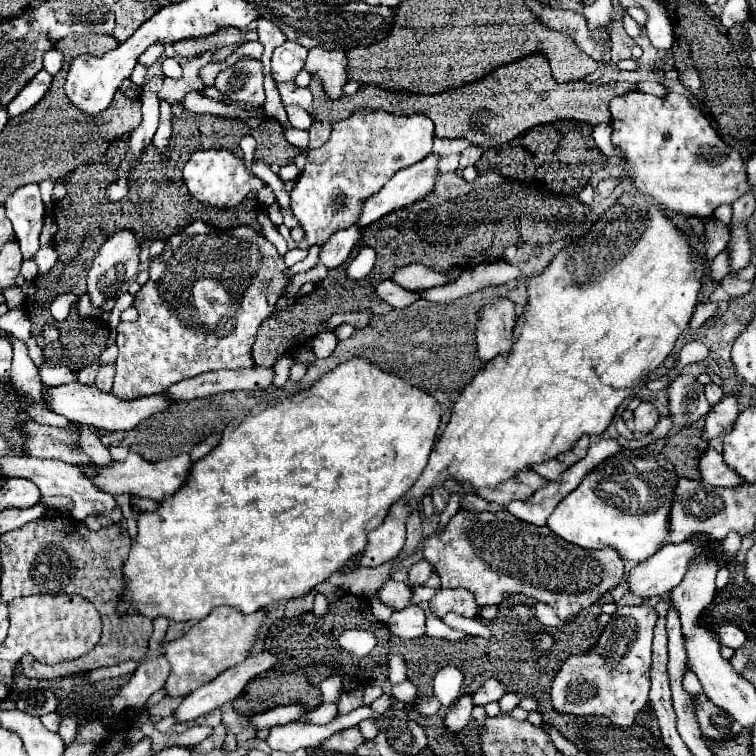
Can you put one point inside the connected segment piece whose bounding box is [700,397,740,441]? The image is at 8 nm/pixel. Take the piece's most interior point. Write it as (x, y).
(720, 416)

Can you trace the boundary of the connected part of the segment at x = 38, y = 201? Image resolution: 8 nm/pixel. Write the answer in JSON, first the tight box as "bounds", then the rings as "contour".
{"bounds":[6,185,44,261],"contour":[[[24,185],[22,189],[14,191],[6,199],[6,215],[14,225],[20,251],[24,255],[24,261],[30,259],[38,251],[38,235],[42,231],[44,223],[44,203],[40,197],[40,189],[30,185]]]}

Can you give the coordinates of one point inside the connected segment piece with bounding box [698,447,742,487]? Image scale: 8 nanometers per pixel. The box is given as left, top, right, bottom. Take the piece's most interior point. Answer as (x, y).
(713, 469)

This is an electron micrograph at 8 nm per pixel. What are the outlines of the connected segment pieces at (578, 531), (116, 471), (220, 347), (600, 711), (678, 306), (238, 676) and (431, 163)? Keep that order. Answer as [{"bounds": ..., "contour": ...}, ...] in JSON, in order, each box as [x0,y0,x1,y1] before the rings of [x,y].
[{"bounds":[548,449,678,561],"contour":[[[626,449],[598,465],[576,491],[564,497],[552,515],[548,527],[558,537],[582,549],[612,547],[628,561],[646,561],[666,541],[670,533],[670,509],[678,475],[674,465],[646,449]]]},{"bounds":[94,453,192,501],"contour":[[[130,453],[126,461],[114,461],[112,467],[98,467],[98,477],[94,479],[94,483],[110,495],[134,493],[138,497],[162,501],[164,497],[174,495],[176,491],[180,491],[184,487],[182,483],[186,483],[190,469],[192,469],[192,459],[190,459],[188,453],[176,455],[174,459],[164,459],[164,461],[158,461],[158,463],[150,463],[136,453]]]},{"bounds":[114,221,288,401],"contour":[[[194,221],[178,235],[170,237],[162,255],[150,261],[150,279],[134,295],[138,319],[132,323],[122,321],[116,327],[116,347],[120,353],[116,361],[114,395],[122,401],[140,399],[162,393],[172,383],[206,371],[252,367],[250,349],[258,325],[272,313],[286,283],[288,275],[282,255],[270,241],[254,233],[252,227],[216,229],[204,221]]]},{"bounds":[552,605,658,727],"contour":[[[622,605],[610,617],[596,647],[582,655],[572,655],[560,667],[552,683],[552,705],[556,711],[572,715],[602,715],[614,721],[614,725],[630,727],[636,713],[646,705],[650,691],[650,657],[652,657],[652,633],[658,621],[658,613],[652,605]]]},{"bounds":[360,187,702,567],"contour":[[[626,187],[624,195],[620,197],[620,201],[608,209],[588,231],[588,235],[580,237],[578,243],[568,245],[566,249],[562,249],[554,261],[548,265],[548,269],[536,277],[530,279],[528,283],[528,303],[524,307],[524,313],[518,317],[516,325],[514,325],[514,345],[512,351],[506,355],[500,355],[498,359],[492,359],[490,363],[486,363],[476,377],[472,379],[472,383],[468,383],[464,387],[464,391],[460,393],[458,401],[454,403],[452,409],[452,417],[444,429],[444,433],[440,435],[440,439],[436,441],[428,465],[424,467],[422,475],[418,477],[418,481],[412,485],[412,489],[404,495],[402,501],[394,503],[394,507],[390,509],[388,517],[384,519],[384,523],[368,535],[368,545],[364,555],[360,557],[360,565],[362,567],[378,567],[390,559],[394,559],[402,545],[404,545],[404,535],[406,535],[406,519],[414,509],[420,509],[420,499],[424,495],[430,495],[434,489],[444,487],[446,481],[456,481],[456,483],[468,483],[474,489],[482,489],[482,487],[498,487],[502,481],[508,481],[512,477],[516,477],[520,471],[530,469],[536,463],[544,463],[548,459],[554,459],[562,453],[568,453],[570,449],[574,449],[574,445],[578,443],[578,439],[582,435],[600,435],[604,433],[604,429],[610,425],[618,405],[632,393],[632,389],[638,385],[640,379],[644,379],[648,373],[652,373],[672,351],[676,339],[682,335],[682,331],[688,327],[690,317],[694,313],[694,305],[696,305],[696,297],[700,291],[700,277],[702,277],[702,261],[698,259],[696,253],[690,251],[686,237],[674,227],[674,223],[670,219],[664,217],[664,213],[660,211],[660,207],[654,205],[654,211],[650,211],[650,199],[640,197],[632,191],[632,187]]]},{"bounds":[172,651,276,723],"contour":[[[264,651],[264,653],[258,653],[256,657],[248,657],[240,665],[230,667],[230,671],[224,671],[218,679],[214,679],[214,683],[208,683],[206,687],[192,691],[180,703],[180,707],[172,713],[176,723],[194,721],[194,719],[210,713],[212,709],[222,707],[228,701],[234,701],[252,677],[274,667],[274,663],[276,663],[276,657]]]},{"bounds":[356,155,438,227],"contour":[[[428,155],[420,163],[400,169],[380,191],[370,195],[362,203],[362,211],[356,225],[366,227],[374,223],[374,219],[380,219],[382,215],[388,215],[398,207],[406,207],[422,199],[434,187],[436,167],[438,167],[438,159],[434,155]]]}]

